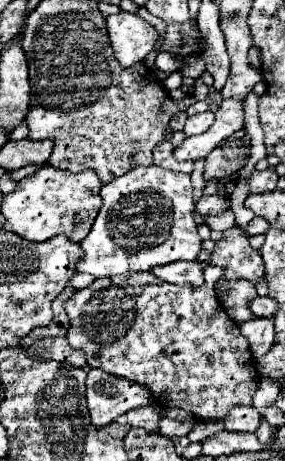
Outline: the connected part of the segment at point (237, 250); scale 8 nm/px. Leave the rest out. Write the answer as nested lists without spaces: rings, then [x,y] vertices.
[[[231,227],[223,233],[223,239],[215,243],[207,265],[223,269],[219,279],[247,279],[257,285],[265,277],[265,267],[259,251],[249,245],[249,235],[239,227]]]

